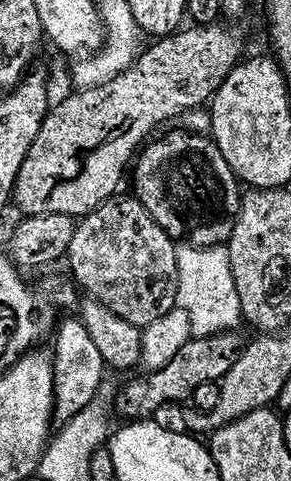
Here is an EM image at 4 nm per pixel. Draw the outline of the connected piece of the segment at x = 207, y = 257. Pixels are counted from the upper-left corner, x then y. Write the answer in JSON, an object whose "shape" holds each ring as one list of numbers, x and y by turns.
{"shape":[[181,251,176,254,179,268,177,309,188,315,189,331,196,338,235,331,243,323,241,295,234,282,232,255,227,251]]}

